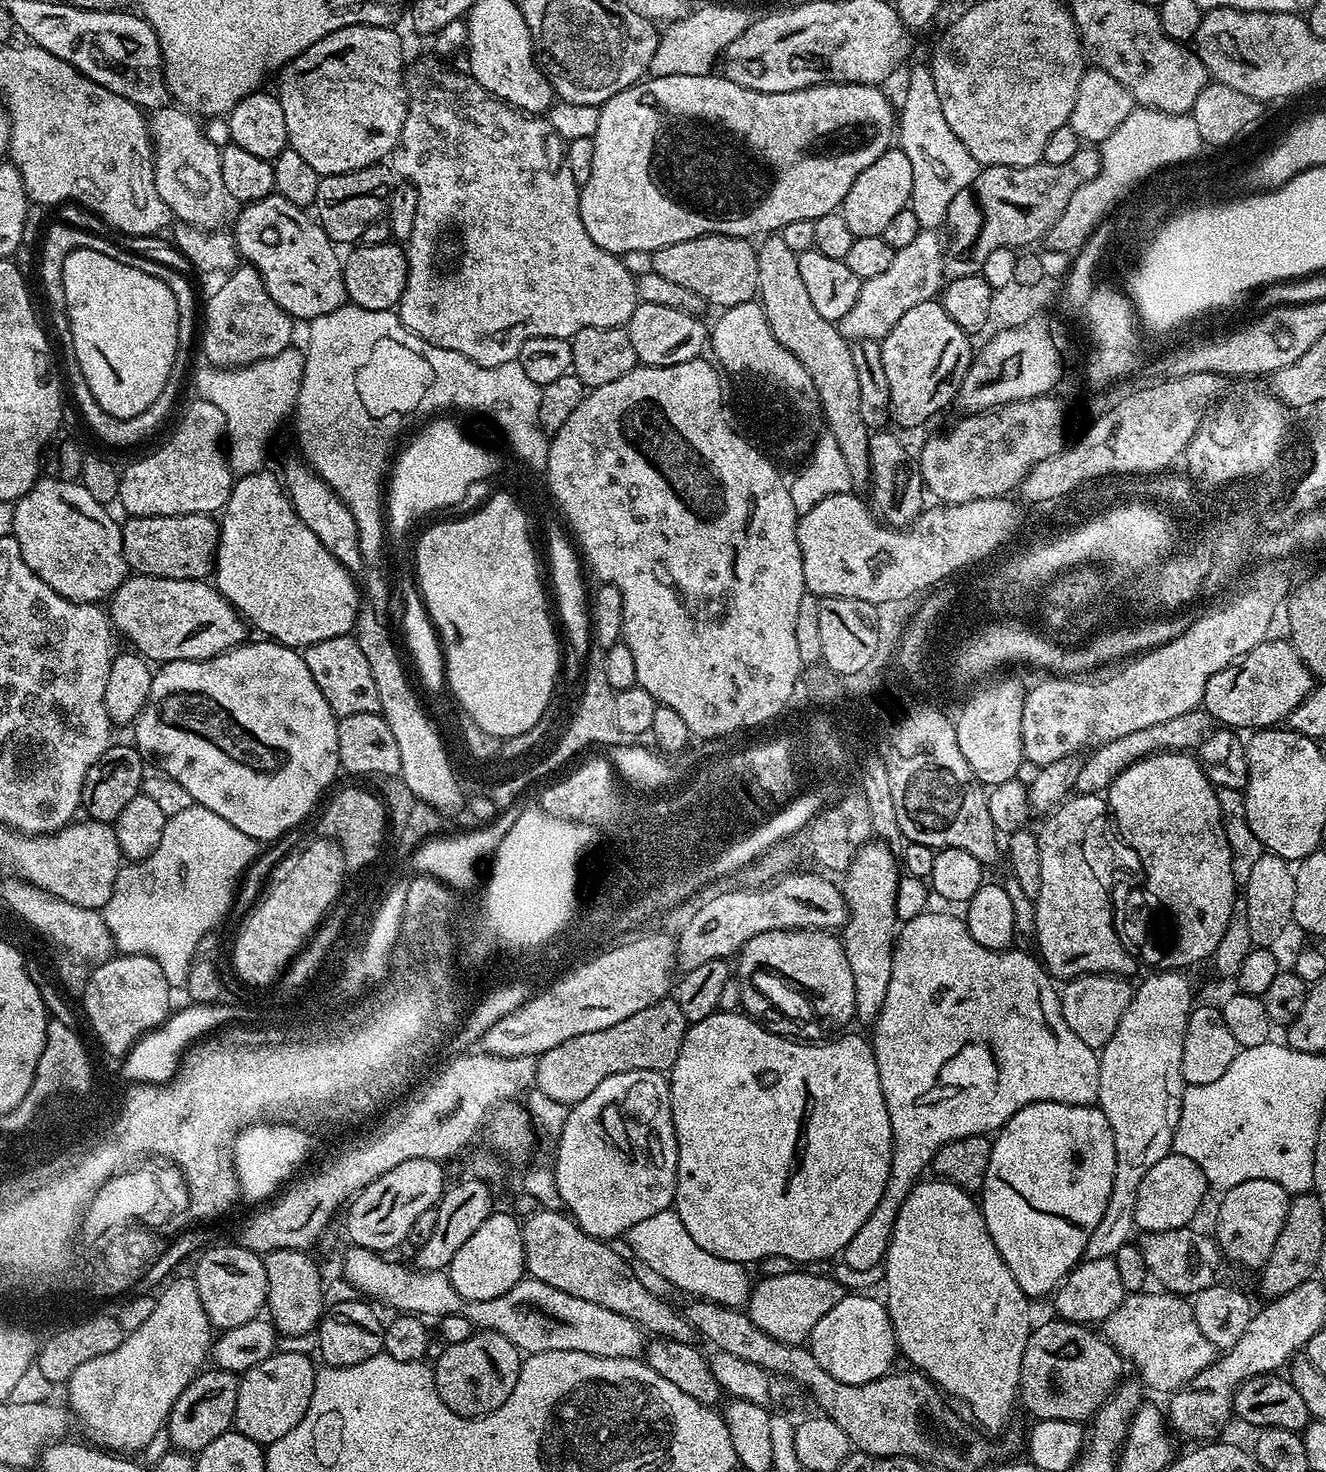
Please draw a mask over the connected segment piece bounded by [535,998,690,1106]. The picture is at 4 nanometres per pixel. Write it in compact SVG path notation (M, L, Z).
M665 998L646 1006L646 1010L638 1010L638 1014L630 1014L630 1018L622 1018L622 1022L614 1022L614 1026L606 1026L606 1030L578 1034L537 1056L535 1087L546 1098L571 1106L582 1102L586 1094L614 1074L626 1074L630 1070L667 1073L678 1058L678 1050L682 1050L689 1027L675 999Z

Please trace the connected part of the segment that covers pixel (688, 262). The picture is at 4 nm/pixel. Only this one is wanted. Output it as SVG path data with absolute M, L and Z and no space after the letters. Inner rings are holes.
M703 236L690 238L686 242L674 242L670 246L662 246L652 253L652 271L662 274L669 282L683 286L686 290L694 290L709 305L717 304L717 309L733 308L742 302L753 299L757 295L758 258L756 248L751 239L742 236Z

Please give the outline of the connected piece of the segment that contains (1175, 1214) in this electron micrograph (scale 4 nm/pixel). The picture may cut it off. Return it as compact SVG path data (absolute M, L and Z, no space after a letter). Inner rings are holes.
M1172 1152L1151 1170L1146 1170L1146 1178L1142 1178L1142 1186L1138 1186L1138 1202L1134 1202L1136 1227L1141 1233L1189 1227L1204 1195L1209 1195L1209 1192L1208 1179L1200 1167L1190 1158Z

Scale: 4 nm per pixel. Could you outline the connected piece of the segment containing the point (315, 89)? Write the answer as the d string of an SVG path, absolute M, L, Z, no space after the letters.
M351 24L342 30L334 30L326 34L314 46L302 50L302 54L295 56L291 62L284 65L278 73L280 79L280 92L278 99L282 106L282 115L286 117L286 134L288 135L288 147L298 150L302 158L309 166L314 166L318 175L346 174L350 170L362 170L362 166L381 163L385 158L391 157L396 145L400 142L402 126L406 122L406 110L408 109L408 90L406 87L406 60L404 64L404 44L400 36L388 26L370 26L369 24Z

